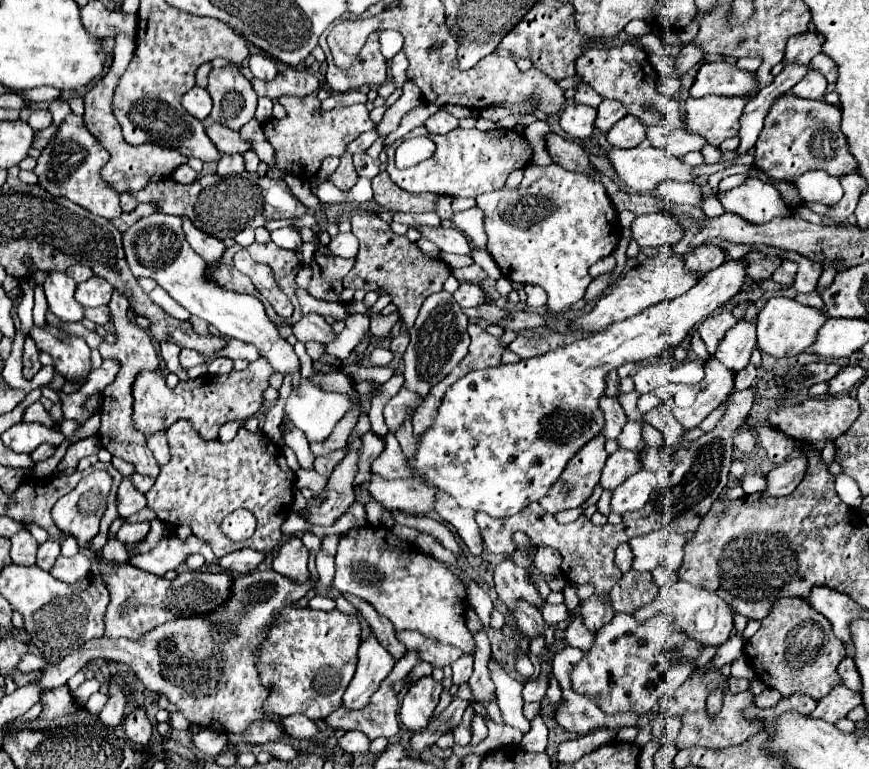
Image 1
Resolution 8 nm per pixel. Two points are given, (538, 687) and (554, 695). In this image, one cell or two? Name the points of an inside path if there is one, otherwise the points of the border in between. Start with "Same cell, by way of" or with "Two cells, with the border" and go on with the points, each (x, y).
Two cells, with the border (546, 695), (546, 691), (549, 687), (550, 682), (550, 665), (548, 665), (547, 663)

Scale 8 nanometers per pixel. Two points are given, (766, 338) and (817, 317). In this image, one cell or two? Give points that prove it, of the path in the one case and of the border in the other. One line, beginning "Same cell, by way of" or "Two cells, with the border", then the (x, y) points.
Same cell, by way of (791, 324)

